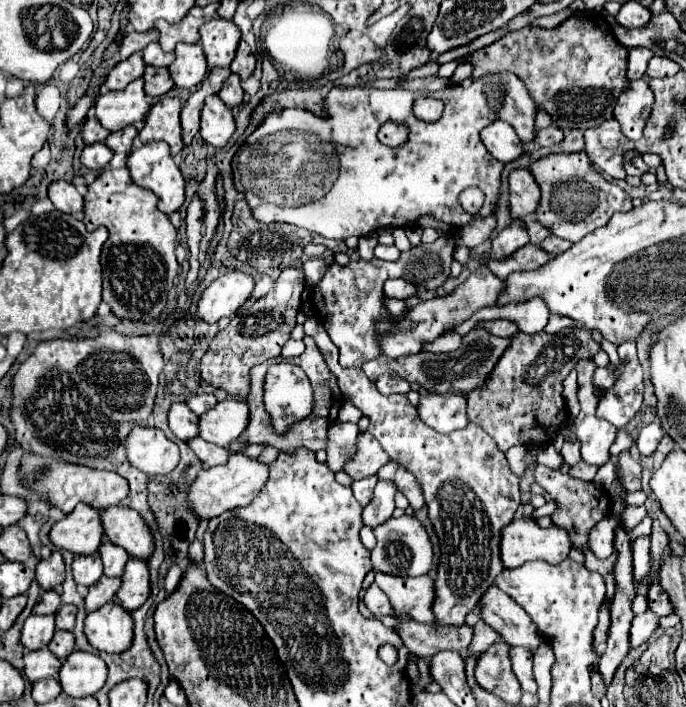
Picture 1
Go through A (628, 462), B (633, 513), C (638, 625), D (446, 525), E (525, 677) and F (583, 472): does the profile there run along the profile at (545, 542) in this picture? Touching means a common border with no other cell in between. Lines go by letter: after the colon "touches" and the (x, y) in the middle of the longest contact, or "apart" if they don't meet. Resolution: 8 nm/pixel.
A: apart
B: apart
C: apart
D: touches (499, 540)
E: apart
F: apart

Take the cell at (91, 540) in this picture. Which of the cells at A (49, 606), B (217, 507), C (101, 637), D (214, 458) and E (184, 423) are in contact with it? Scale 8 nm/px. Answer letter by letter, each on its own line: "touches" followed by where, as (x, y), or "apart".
A: apart
B: apart
C: apart
D: apart
E: apart

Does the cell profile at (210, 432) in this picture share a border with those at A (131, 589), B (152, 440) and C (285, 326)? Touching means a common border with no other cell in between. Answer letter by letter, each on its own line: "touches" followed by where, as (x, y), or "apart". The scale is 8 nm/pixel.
A: apart
B: apart
C: touches (237, 397)

